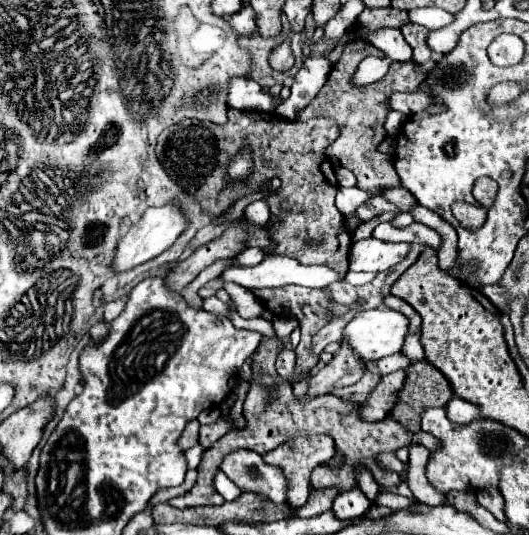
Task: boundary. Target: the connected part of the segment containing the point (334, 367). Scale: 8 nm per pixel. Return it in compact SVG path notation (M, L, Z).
M343 342L341 350L335 354L335 358L323 368L319 370L315 376L311 376L307 380L309 390L305 394L307 400L329 394L333 388L337 386L349 386L353 382L357 382L363 374L363 366L359 364L357 354Z

